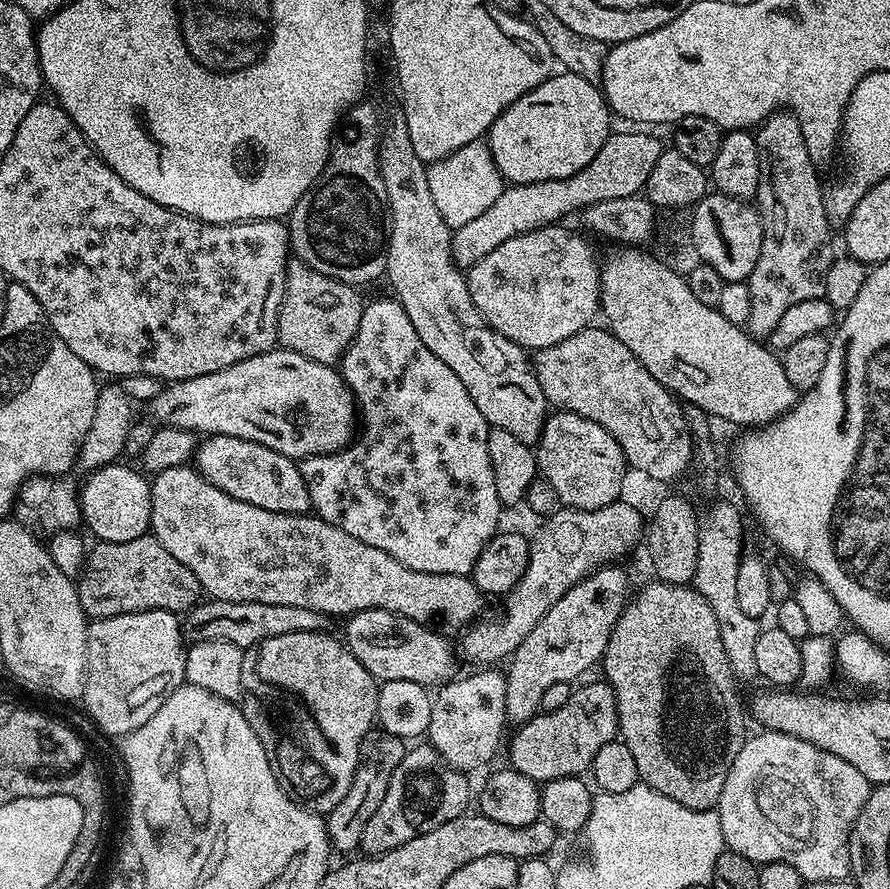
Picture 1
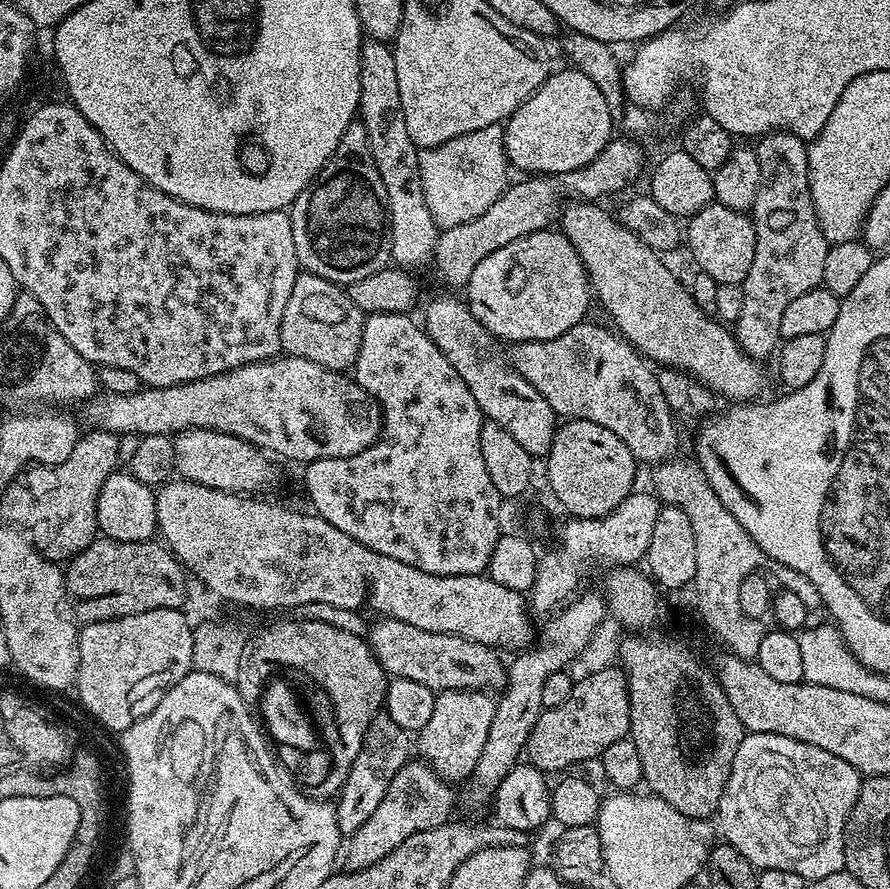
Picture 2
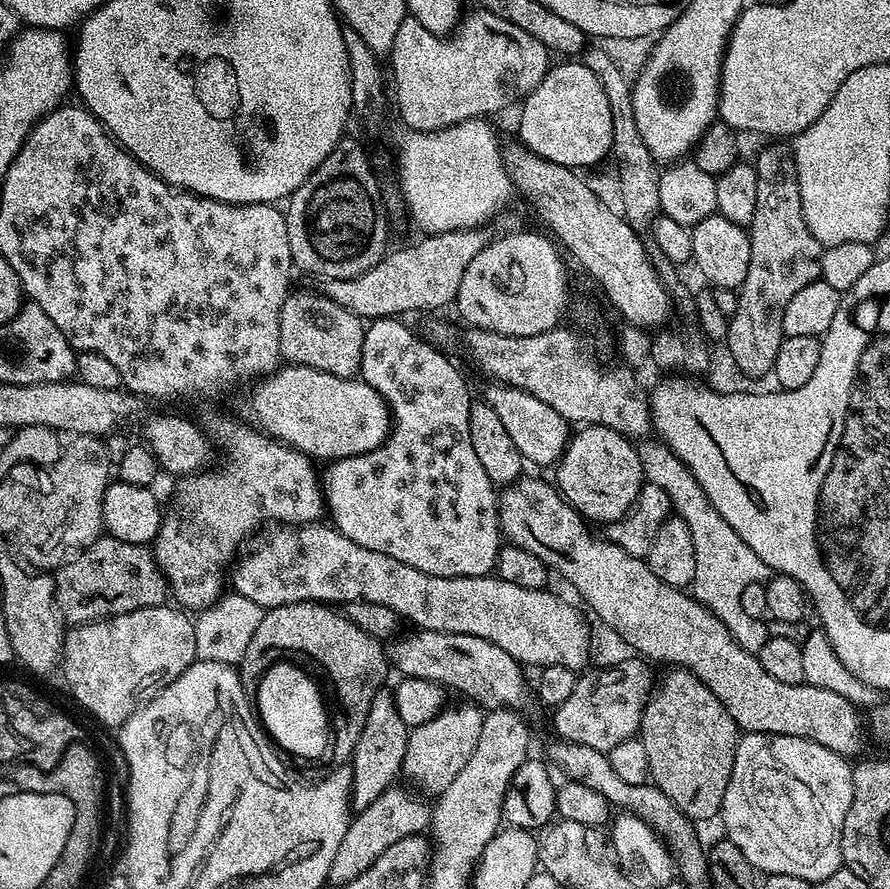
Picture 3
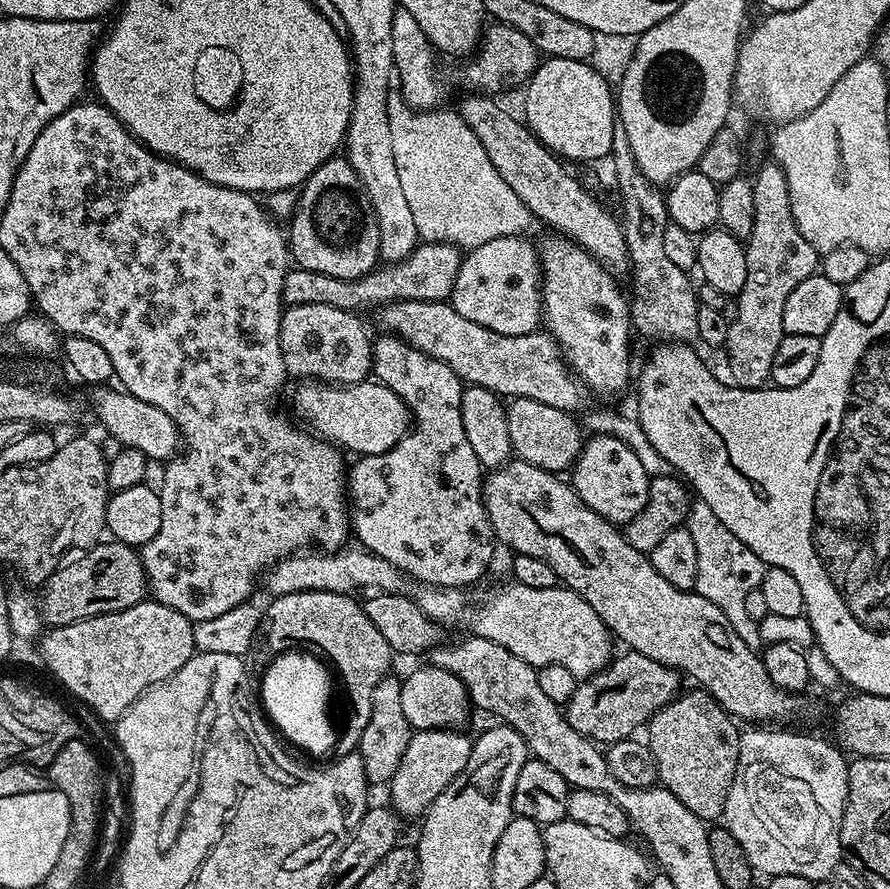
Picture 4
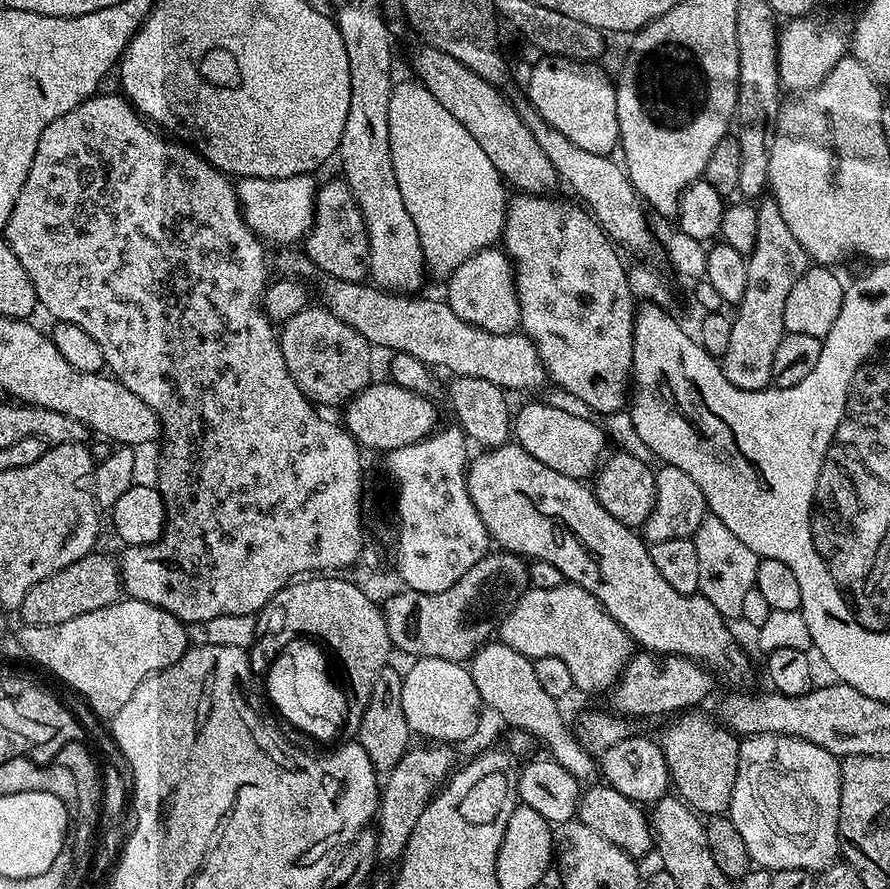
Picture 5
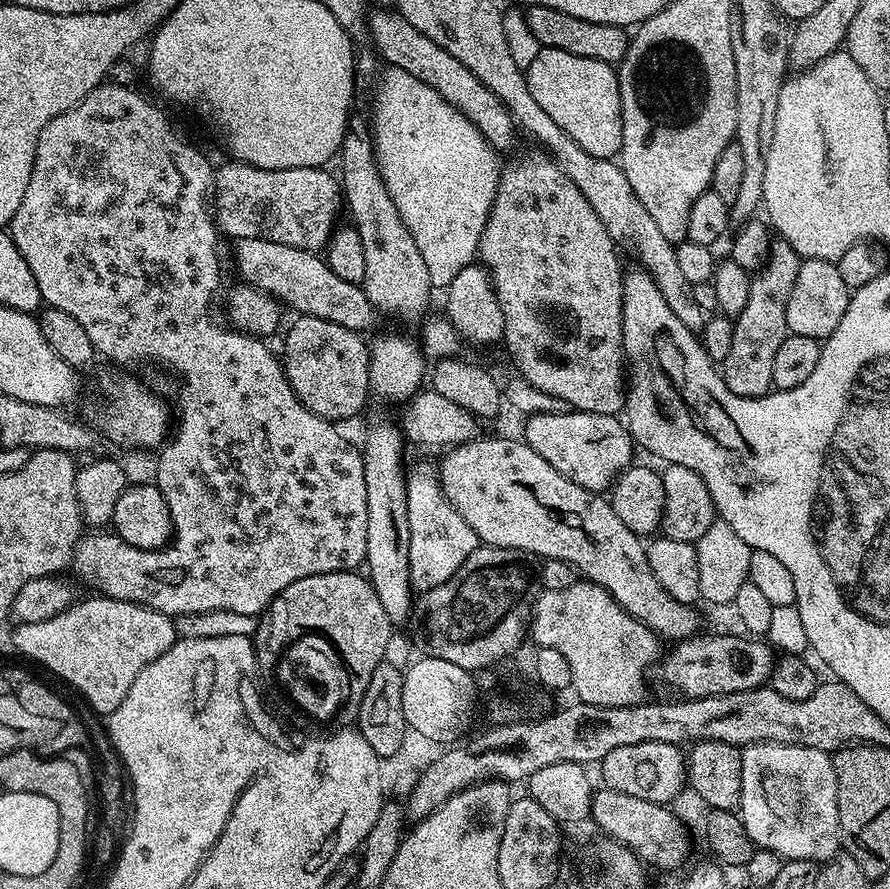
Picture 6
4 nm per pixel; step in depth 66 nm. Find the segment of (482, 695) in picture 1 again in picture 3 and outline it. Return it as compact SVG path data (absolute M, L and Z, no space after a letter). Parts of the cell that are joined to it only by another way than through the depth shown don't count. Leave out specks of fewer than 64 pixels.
M460 703L464 704L456 704L453 708L452 705L444 707L437 716L430 718L430 722L422 722L417 728L409 731L402 772L405 777L408 775L413 780L411 783L421 793L429 794L428 792L432 792L431 794L439 794L444 792L446 786L450 786L450 782L454 782L454 778L458 778L462 766L466 766L466 762L470 762L470 754L474 754L474 746L478 746L478 738L482 734L482 722L485 713L475 703Z

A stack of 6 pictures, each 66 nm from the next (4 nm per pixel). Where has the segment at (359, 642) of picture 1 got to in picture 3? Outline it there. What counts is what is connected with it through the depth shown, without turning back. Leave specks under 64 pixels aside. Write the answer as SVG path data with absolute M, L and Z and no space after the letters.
M412 630L409 636L402 636L393 639L386 648L391 667L395 671L397 668L401 677L422 678L448 690L457 688L464 695L461 697L475 702L484 710L516 708L523 702L525 669L520 661L506 654L502 646L486 642L486 638L453 632Z

